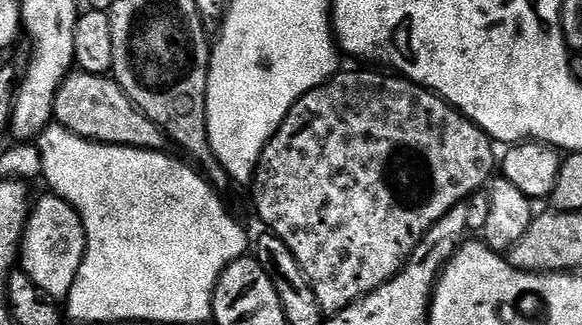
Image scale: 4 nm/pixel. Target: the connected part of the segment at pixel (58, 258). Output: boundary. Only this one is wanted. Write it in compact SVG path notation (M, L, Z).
M45 195L39 200L37 197L26 221L20 249L20 268L28 274L28 278L32 278L32 282L36 282L36 286L40 286L44 294L62 302L72 290L72 282L76 282L76 270L80 270L86 249L86 231L74 207L56 195Z

